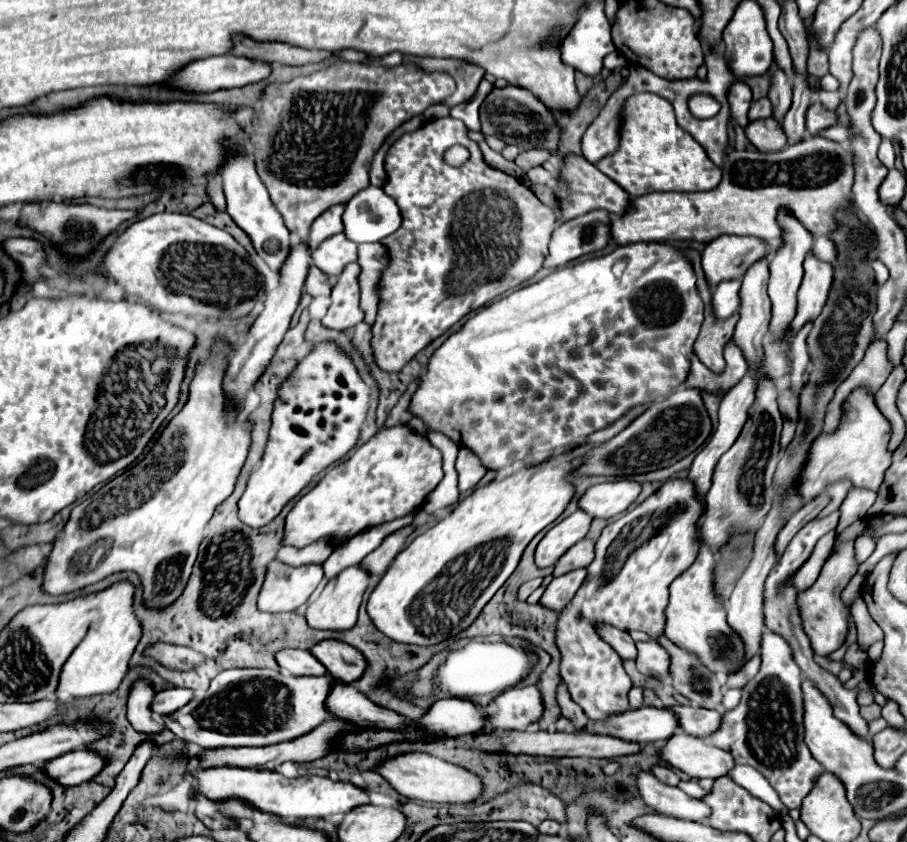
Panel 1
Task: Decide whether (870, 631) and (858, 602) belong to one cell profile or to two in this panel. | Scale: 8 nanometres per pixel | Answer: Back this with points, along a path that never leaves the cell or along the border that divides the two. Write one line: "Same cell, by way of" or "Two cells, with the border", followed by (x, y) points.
Same cell, by way of (863, 618)

